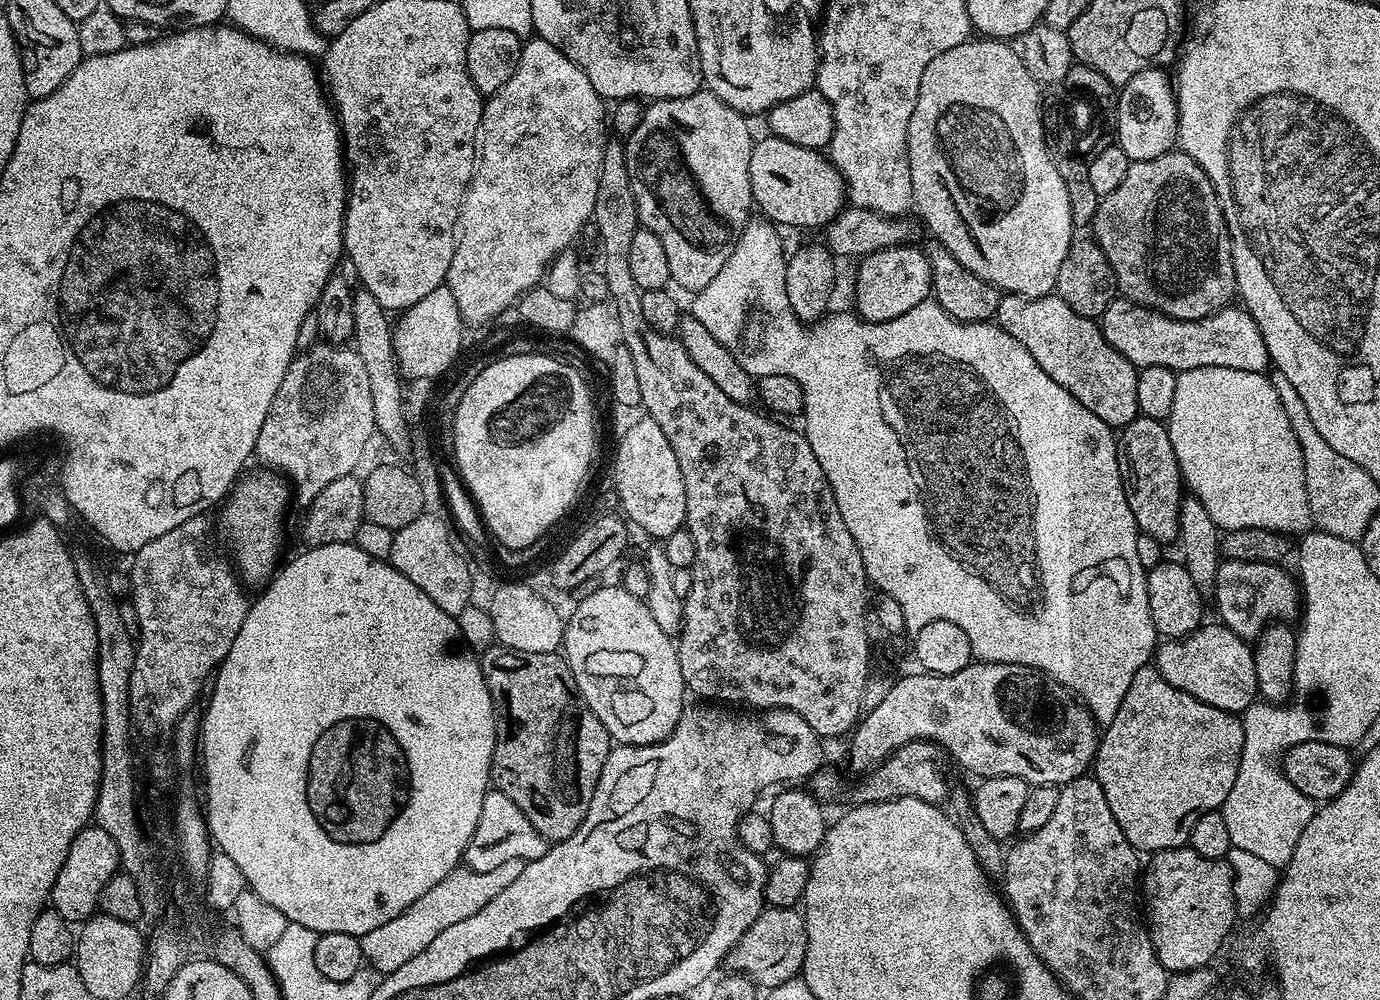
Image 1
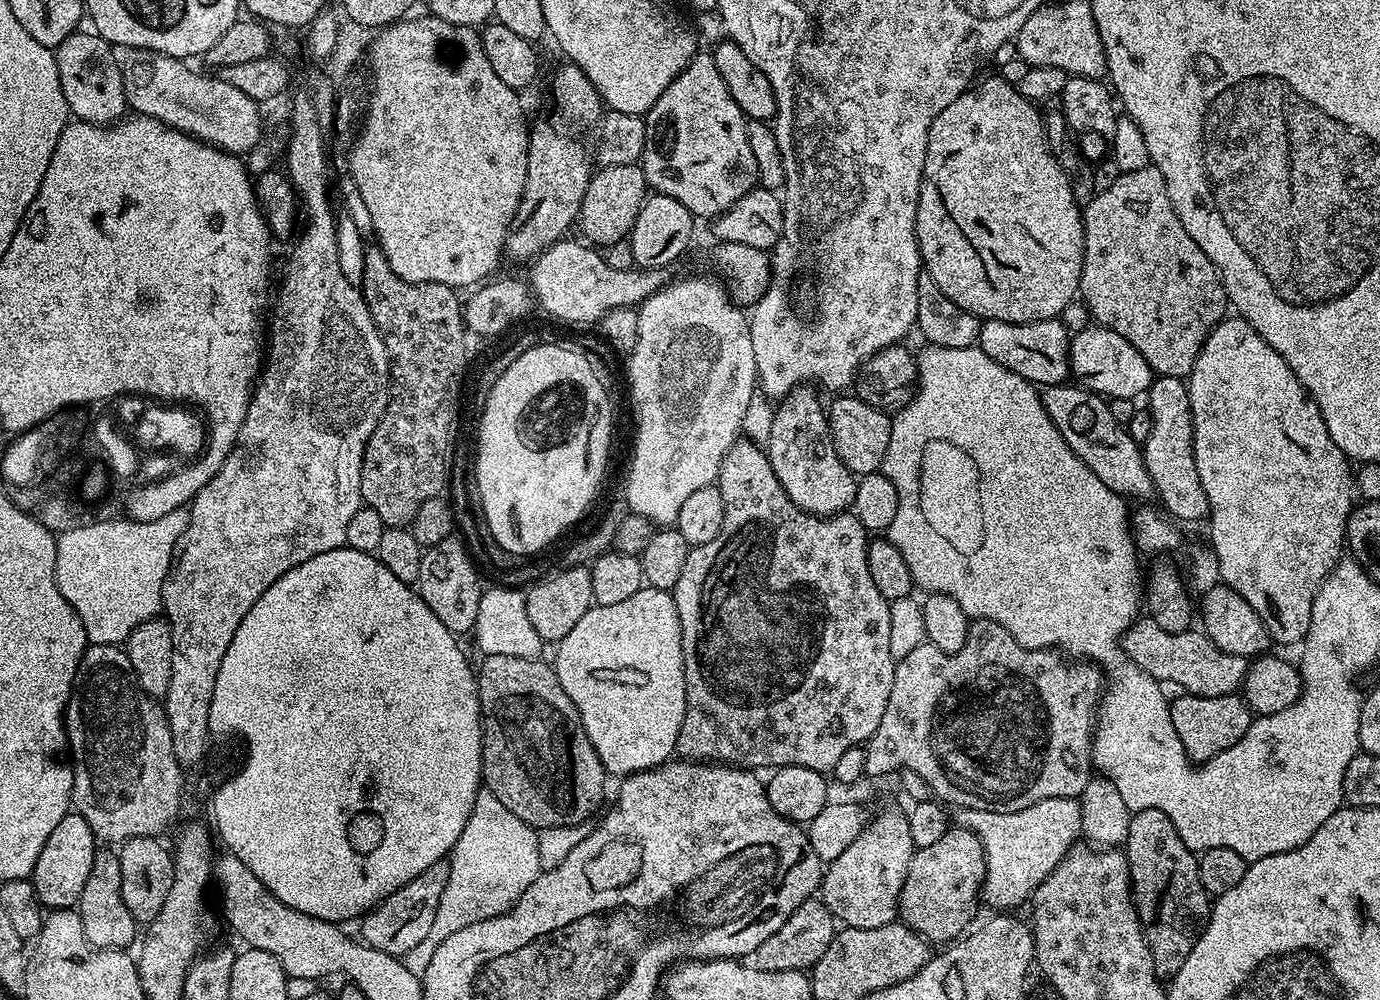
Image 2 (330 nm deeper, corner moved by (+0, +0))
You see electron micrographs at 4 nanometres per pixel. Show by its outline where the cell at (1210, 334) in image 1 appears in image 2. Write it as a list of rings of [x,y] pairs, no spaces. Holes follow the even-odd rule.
[[[1099,326],[1083,328],[1071,337],[1068,345],[1068,363],[1071,375],[1077,376],[1075,379],[1079,387],[1112,400],[1136,400],[1143,397],[1154,379],[1153,370],[1146,358],[1142,358],[1142,354],[1138,354],[1138,350],[1134,350],[1134,346],[1130,346],[1130,342],[1122,338],[1122,334],[1114,334],[1114,330]]]

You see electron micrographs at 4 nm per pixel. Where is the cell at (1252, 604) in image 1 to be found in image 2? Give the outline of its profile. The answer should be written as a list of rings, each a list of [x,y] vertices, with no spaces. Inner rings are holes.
[[[1072,382],[1050,384],[1043,389],[1042,399],[1046,414],[1050,414],[1050,422],[1062,434],[1066,446],[1122,497],[1129,501],[1148,502],[1156,496],[1156,487],[1150,478],[1150,470],[1146,470],[1144,453],[1141,445],[1134,442],[1127,427],[1114,418],[1111,403],[1097,392],[1090,392]]]

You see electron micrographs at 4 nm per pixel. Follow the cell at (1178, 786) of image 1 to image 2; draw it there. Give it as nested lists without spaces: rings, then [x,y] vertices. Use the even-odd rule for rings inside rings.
[[[1187,694],[1177,697],[1177,700],[1173,699],[1170,704],[1174,730],[1178,730],[1178,738],[1182,738],[1182,746],[1192,762],[1209,760],[1222,754],[1222,750],[1234,746],[1248,732],[1254,719],[1252,709],[1236,694],[1218,698],[1202,698]]]

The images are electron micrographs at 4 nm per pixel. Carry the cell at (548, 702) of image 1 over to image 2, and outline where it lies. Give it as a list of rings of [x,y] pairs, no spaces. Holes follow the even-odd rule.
[[[494,654],[493,656],[484,656],[481,659],[479,668],[478,664],[478,695],[480,697],[480,715],[482,717],[482,747],[480,750],[480,770],[482,773],[482,784],[487,791],[494,794],[494,798],[498,798],[498,802],[502,802],[502,806],[506,806],[506,810],[510,810],[510,814],[518,814],[518,818],[522,818],[522,822],[526,822],[532,828],[537,830],[542,828],[549,828],[550,826],[574,826],[575,824],[583,824],[591,821],[591,816],[595,817],[601,811],[600,803],[604,800],[604,780],[606,781],[606,773],[602,762],[598,758],[598,754],[594,750],[594,746],[590,742],[590,738],[586,734],[586,730],[582,726],[582,718],[578,714],[578,710],[574,706],[574,702],[570,702],[570,694],[566,694],[566,690],[562,690],[562,682],[558,682],[558,674],[555,667],[551,663],[543,664],[543,659],[537,658],[531,660],[530,658],[510,658],[510,654]]]

